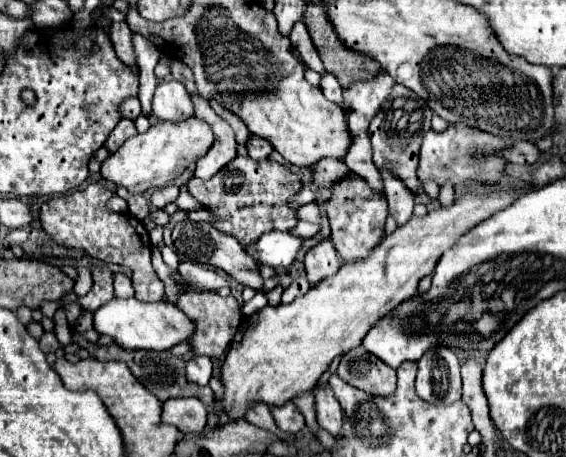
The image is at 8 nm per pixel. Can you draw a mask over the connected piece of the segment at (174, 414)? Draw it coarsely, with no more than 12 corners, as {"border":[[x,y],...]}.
{"border":[[168,399],[162,421],[182,433],[202,433],[206,407],[200,399]]}

